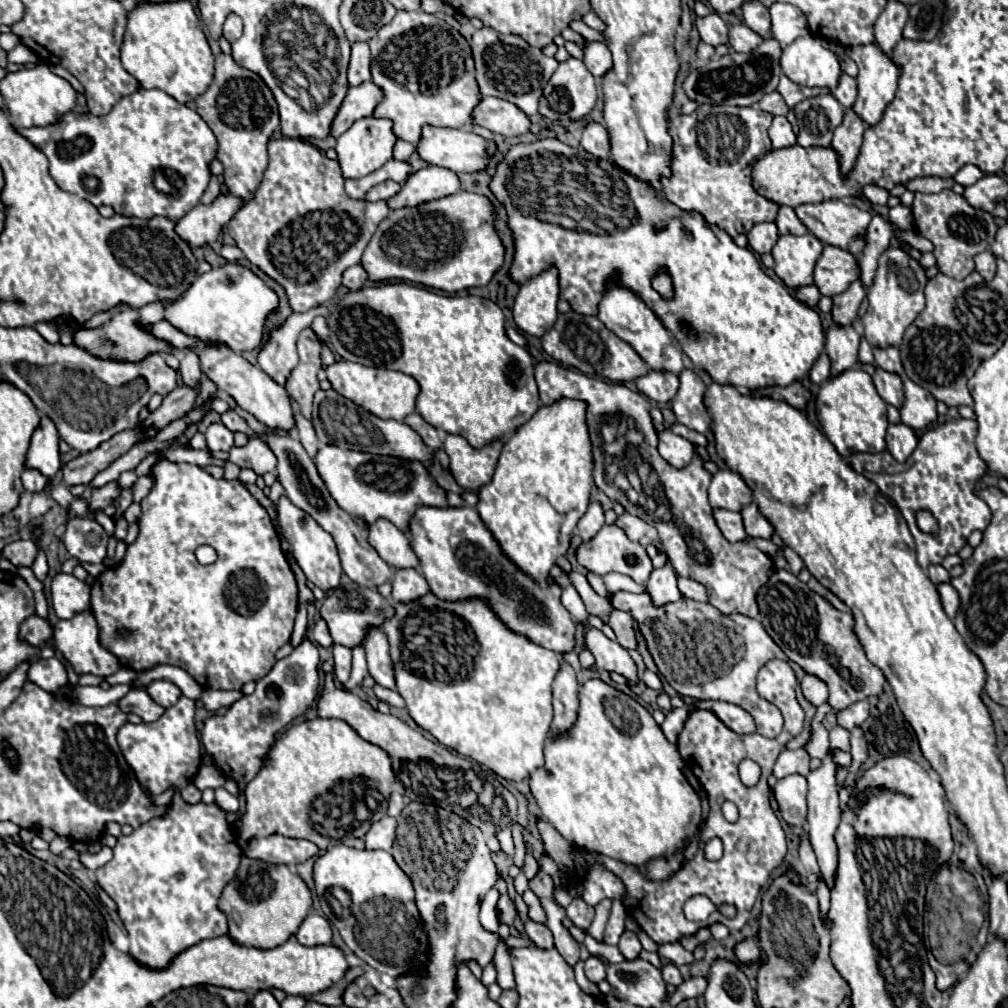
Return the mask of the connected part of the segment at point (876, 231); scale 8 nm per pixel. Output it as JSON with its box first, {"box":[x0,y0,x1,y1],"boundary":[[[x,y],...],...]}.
{"box":[859,215,893,287],"boundary":[[[875,215],[869,223],[867,229],[867,247],[863,251],[863,255],[859,257],[859,265],[861,269],[861,283],[863,287],[871,287],[871,279],[875,279],[875,267],[877,267],[877,259],[879,255],[889,247],[893,235],[893,227],[887,219],[883,219],[881,215]]]}

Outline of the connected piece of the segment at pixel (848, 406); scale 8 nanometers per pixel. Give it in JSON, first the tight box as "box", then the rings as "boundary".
{"box":[817,369,889,457],"boundary":[[[849,369],[821,383],[817,395],[817,415],[825,435],[835,445],[841,457],[849,457],[857,451],[879,453],[885,449],[885,431],[889,427],[887,405],[875,391],[871,375],[863,369]]]}

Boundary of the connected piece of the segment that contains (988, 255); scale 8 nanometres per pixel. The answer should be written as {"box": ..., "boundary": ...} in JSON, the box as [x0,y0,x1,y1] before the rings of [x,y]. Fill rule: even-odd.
{"box":[975,251,995,281],"boundary":[[[991,251],[975,255],[975,265],[977,265],[977,273],[981,273],[983,279],[987,279],[987,281],[993,279],[993,275],[995,275],[995,257],[993,257]]]}

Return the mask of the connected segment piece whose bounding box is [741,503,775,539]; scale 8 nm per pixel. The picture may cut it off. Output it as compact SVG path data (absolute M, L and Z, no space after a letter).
M753 503L753 505L747 505L743 507L741 511L743 515L743 521L745 521L745 529L749 533L749 537L761 537L761 539L771 539L771 535L775 533L775 529L771 527L771 523L759 513L759 507Z

